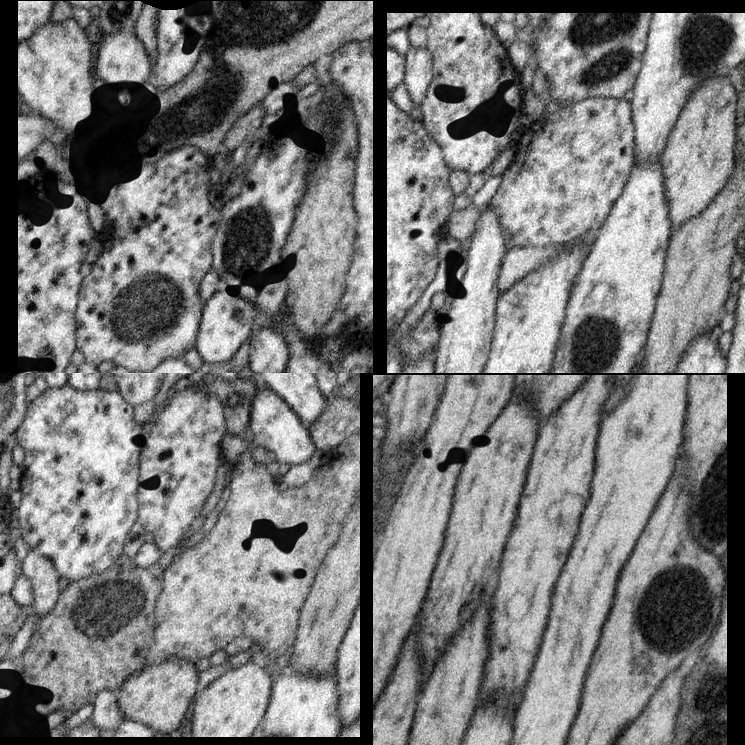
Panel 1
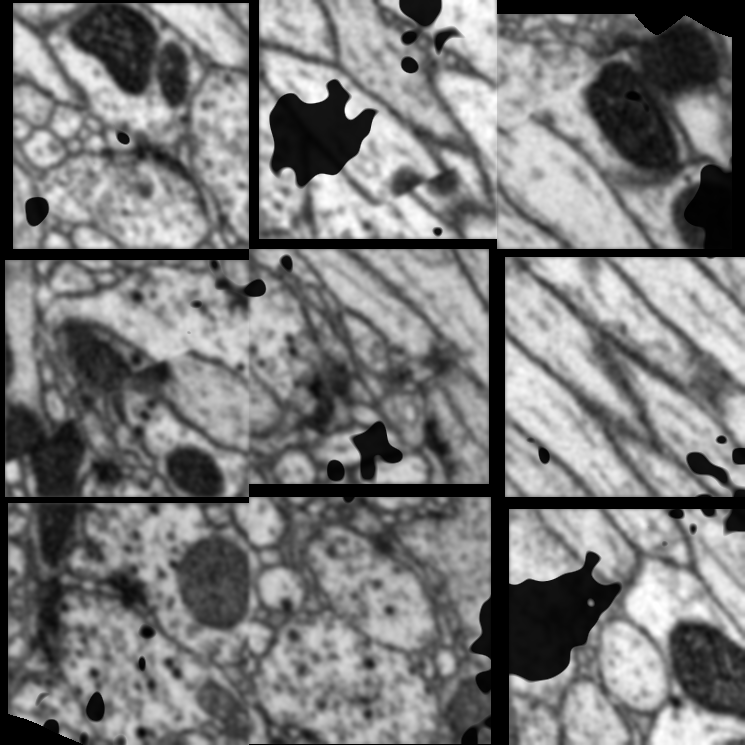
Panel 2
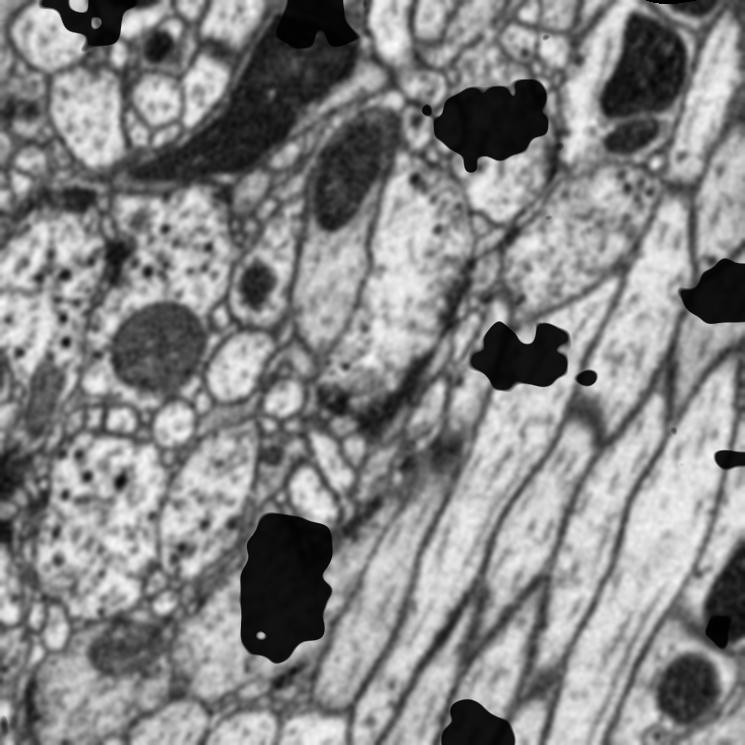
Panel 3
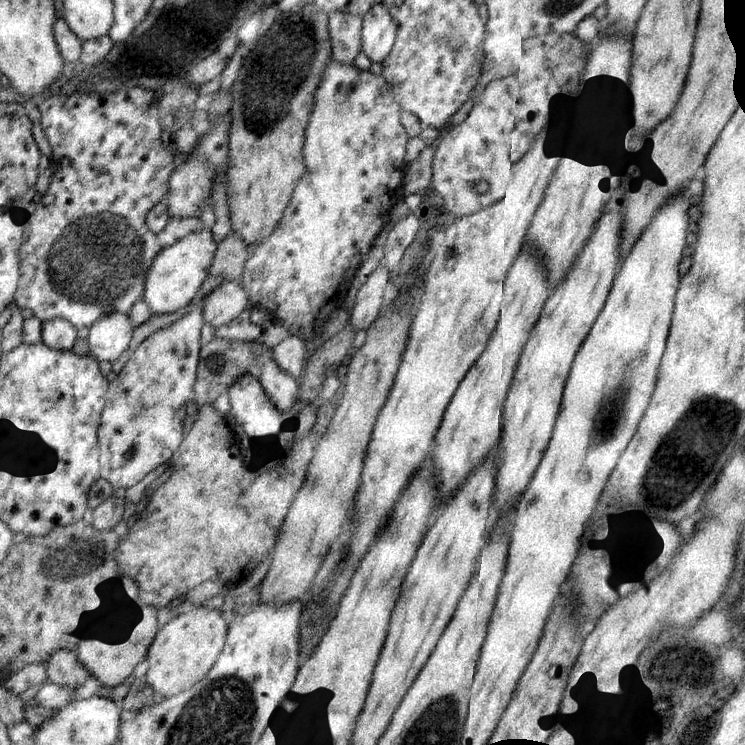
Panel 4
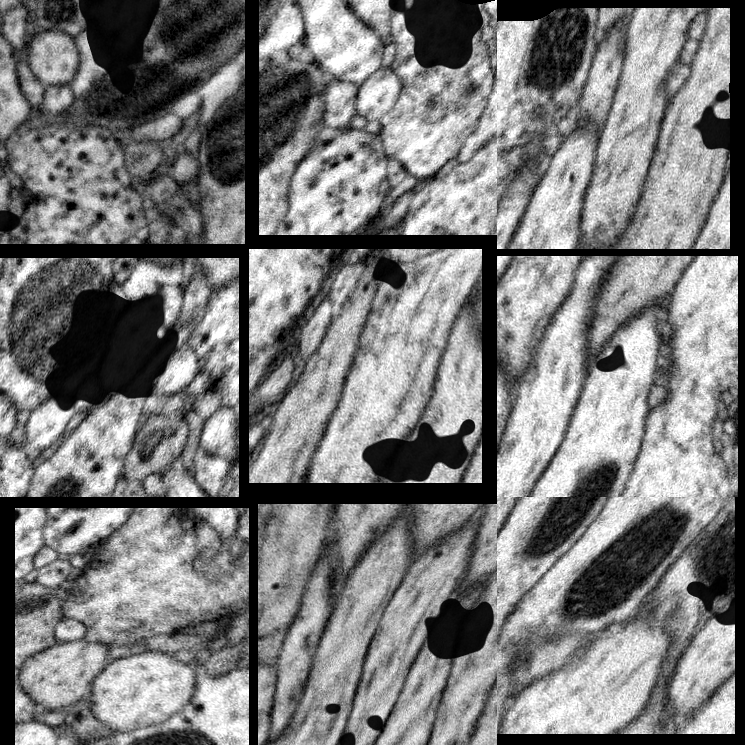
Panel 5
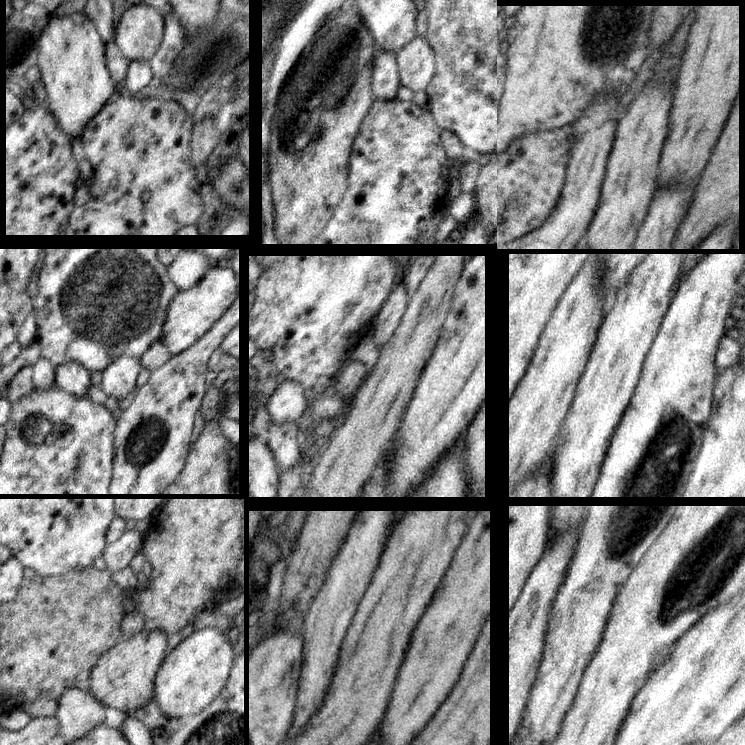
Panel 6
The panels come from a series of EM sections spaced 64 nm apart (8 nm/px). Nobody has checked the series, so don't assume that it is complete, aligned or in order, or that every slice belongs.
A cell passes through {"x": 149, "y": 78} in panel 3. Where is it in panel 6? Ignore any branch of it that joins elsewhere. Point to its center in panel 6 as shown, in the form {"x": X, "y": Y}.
{"x": 139, "y": 33}

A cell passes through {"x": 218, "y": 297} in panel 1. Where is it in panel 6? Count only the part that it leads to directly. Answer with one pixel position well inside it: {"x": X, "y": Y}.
{"x": 193, "y": 312}

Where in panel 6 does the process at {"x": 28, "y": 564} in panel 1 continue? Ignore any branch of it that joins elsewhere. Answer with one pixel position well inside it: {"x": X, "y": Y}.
{"x": 8, "y": 578}

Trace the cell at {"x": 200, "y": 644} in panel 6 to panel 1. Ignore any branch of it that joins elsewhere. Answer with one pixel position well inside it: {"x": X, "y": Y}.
{"x": 228, "y": 713}

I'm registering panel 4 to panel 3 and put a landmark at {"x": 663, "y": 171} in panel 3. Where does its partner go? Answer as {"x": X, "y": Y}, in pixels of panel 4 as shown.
{"x": 596, "y": 36}

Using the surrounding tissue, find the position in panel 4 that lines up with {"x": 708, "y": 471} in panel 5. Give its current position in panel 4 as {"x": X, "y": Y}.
{"x": 741, "y": 348}

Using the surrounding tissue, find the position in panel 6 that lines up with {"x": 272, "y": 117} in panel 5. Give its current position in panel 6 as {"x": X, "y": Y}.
{"x": 325, "y": 85}

